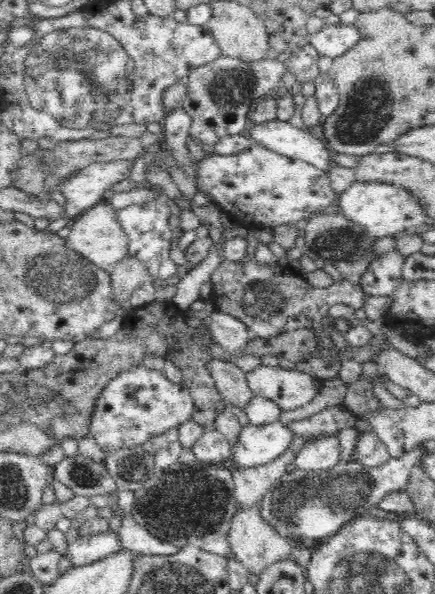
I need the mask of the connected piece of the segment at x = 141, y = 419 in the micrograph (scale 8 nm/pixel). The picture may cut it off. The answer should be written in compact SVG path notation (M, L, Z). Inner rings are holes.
M143 366L128 368L108 382L96 401L89 437L110 453L115 449L142 445L154 436L179 428L189 421L195 403L185 385L170 382L164 371Z

